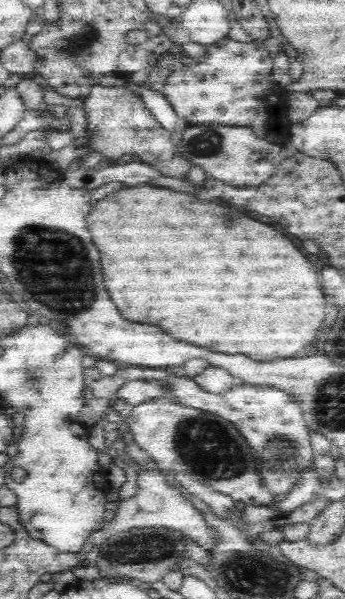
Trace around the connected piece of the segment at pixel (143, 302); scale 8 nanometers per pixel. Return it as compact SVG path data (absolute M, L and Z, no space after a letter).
M143 184L143 186L123 188L119 192L109 194L103 200L97 200L97 204L93 206L93 210L87 216L87 230L89 230L91 240L101 256L99 260L101 260L101 272L103 272L103 280L105 280L103 284L107 288L107 294L113 300L113 304L119 308L121 316L125 316L125 320L141 322L141 324L155 324L175 340L189 342L189 344L195 344L201 348L211 348L215 352L249 356L253 360L291 358L301 348L309 346L319 332L319 326L325 316L325 300L323 300L321 284L319 284L319 278L317 278L317 272L313 270L313 266L283 234L279 234L277 230L273 230L261 222L239 216L237 210L233 210L233 208L223 208L213 202L203 204L203 202L197 202L191 194L181 194L181 192L173 192L169 188Z

